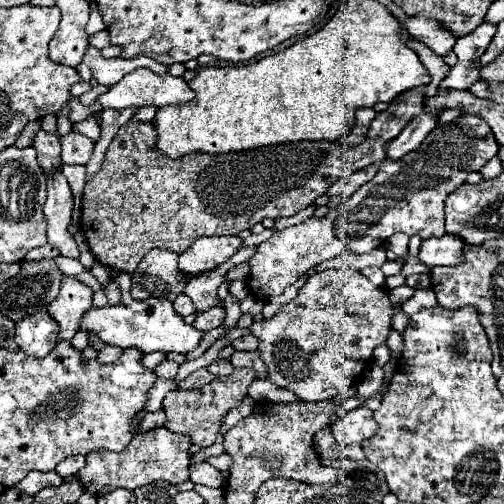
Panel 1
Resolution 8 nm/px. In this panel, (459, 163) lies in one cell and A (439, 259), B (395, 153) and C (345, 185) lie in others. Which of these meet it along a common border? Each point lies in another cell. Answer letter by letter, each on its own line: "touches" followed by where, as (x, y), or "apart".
A: touches (434, 237)
B: touches (411, 151)
C: touches (364, 183)

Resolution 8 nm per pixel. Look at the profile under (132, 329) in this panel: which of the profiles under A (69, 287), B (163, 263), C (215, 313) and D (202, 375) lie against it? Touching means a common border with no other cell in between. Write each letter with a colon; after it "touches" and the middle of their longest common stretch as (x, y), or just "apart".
A: touches (83, 315)
B: touches (147, 297)
C: touches (198, 328)
D: apart

